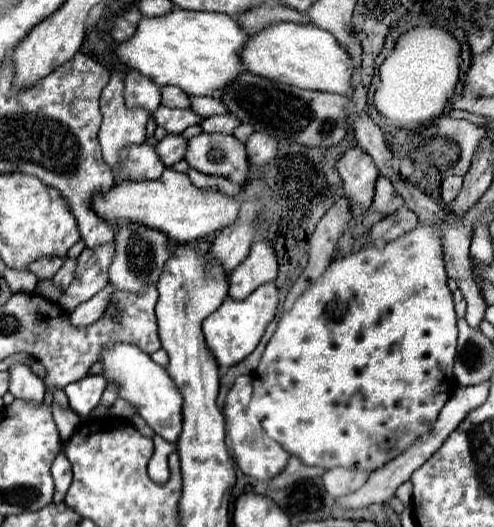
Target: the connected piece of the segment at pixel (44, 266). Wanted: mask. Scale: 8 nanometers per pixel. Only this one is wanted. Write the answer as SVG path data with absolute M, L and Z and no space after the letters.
M54 256L54 258L38 258L36 262L32 262L28 266L28 270L34 272L38 276L38 280L48 280L60 270L62 264L64 264L64 260L58 258L58 256Z

